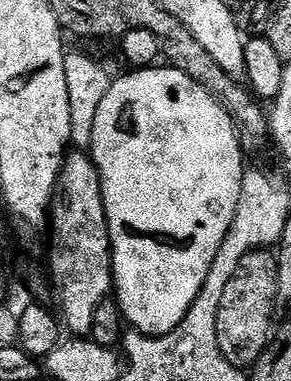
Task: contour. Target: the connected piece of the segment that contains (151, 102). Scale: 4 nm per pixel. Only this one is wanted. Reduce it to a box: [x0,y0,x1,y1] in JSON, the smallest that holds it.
[92,68,244,336]

